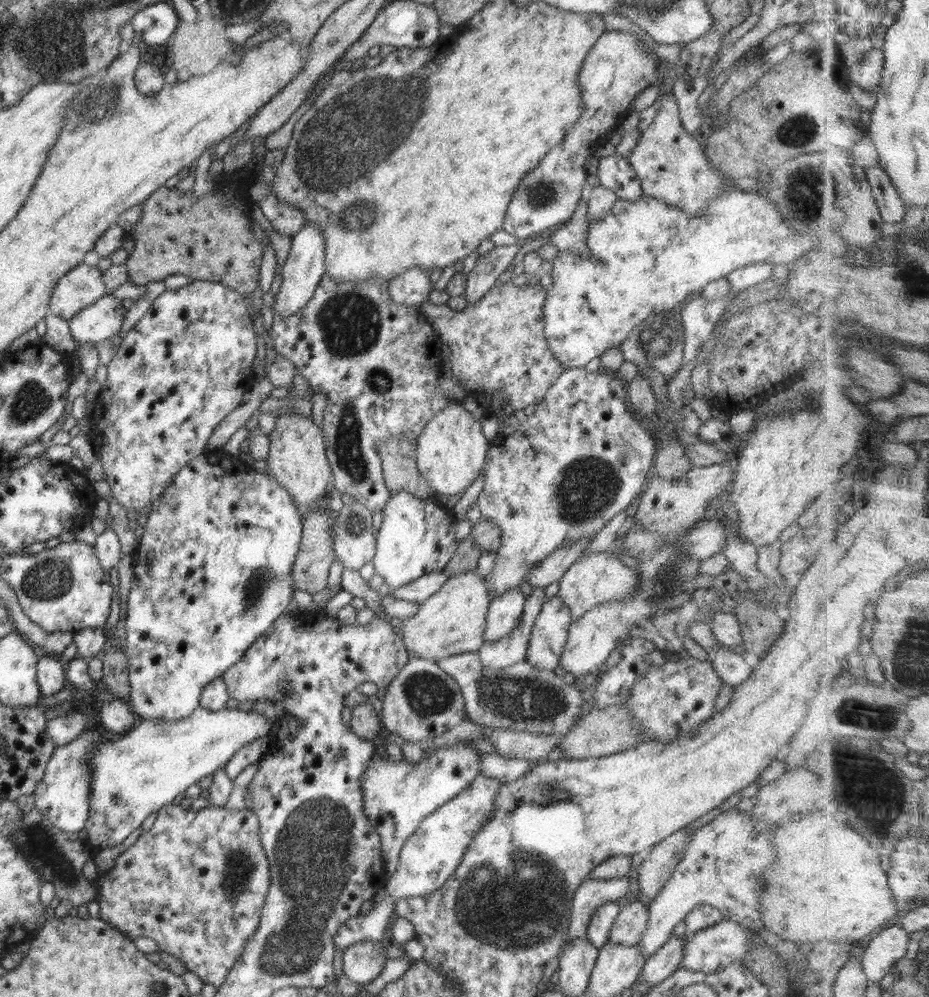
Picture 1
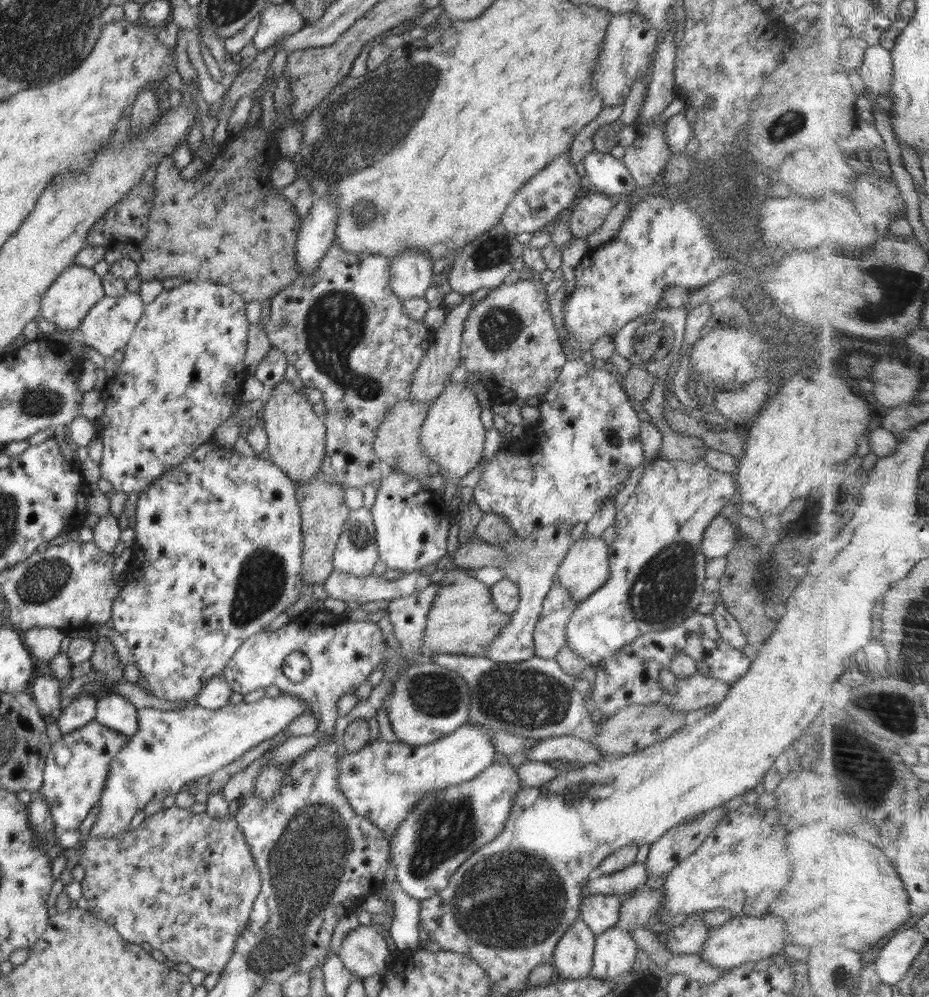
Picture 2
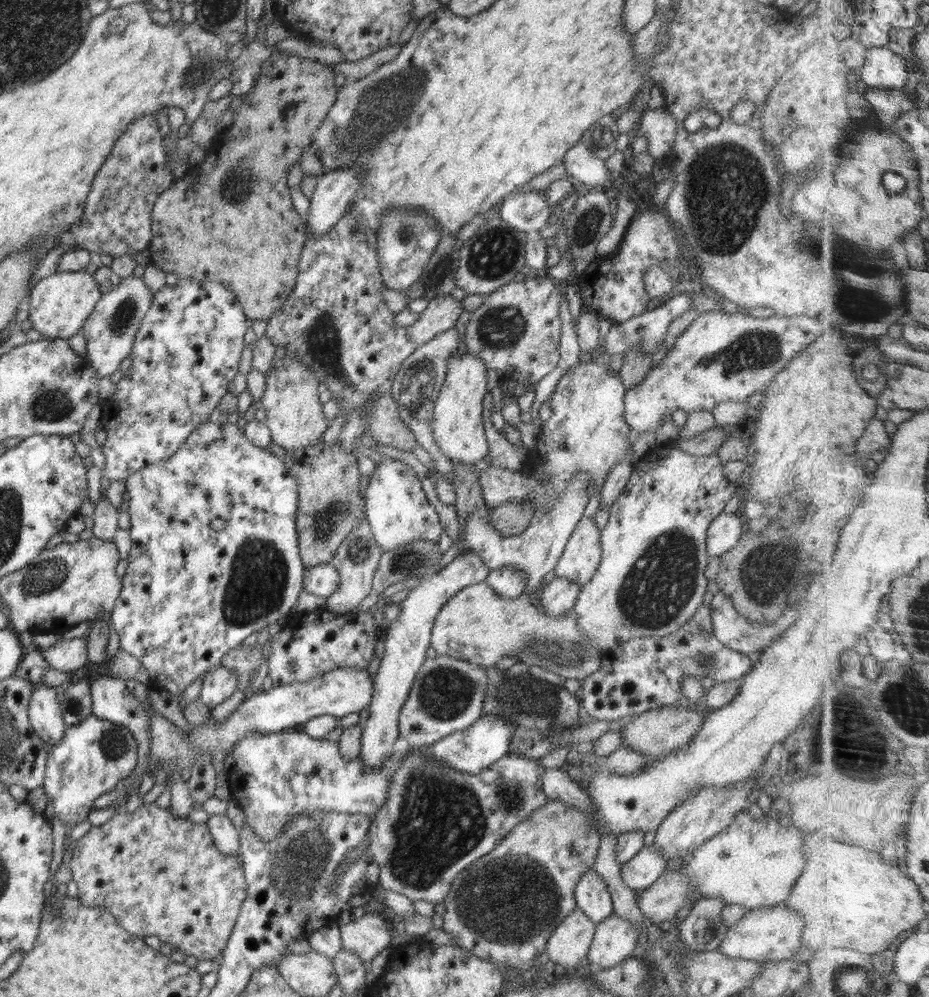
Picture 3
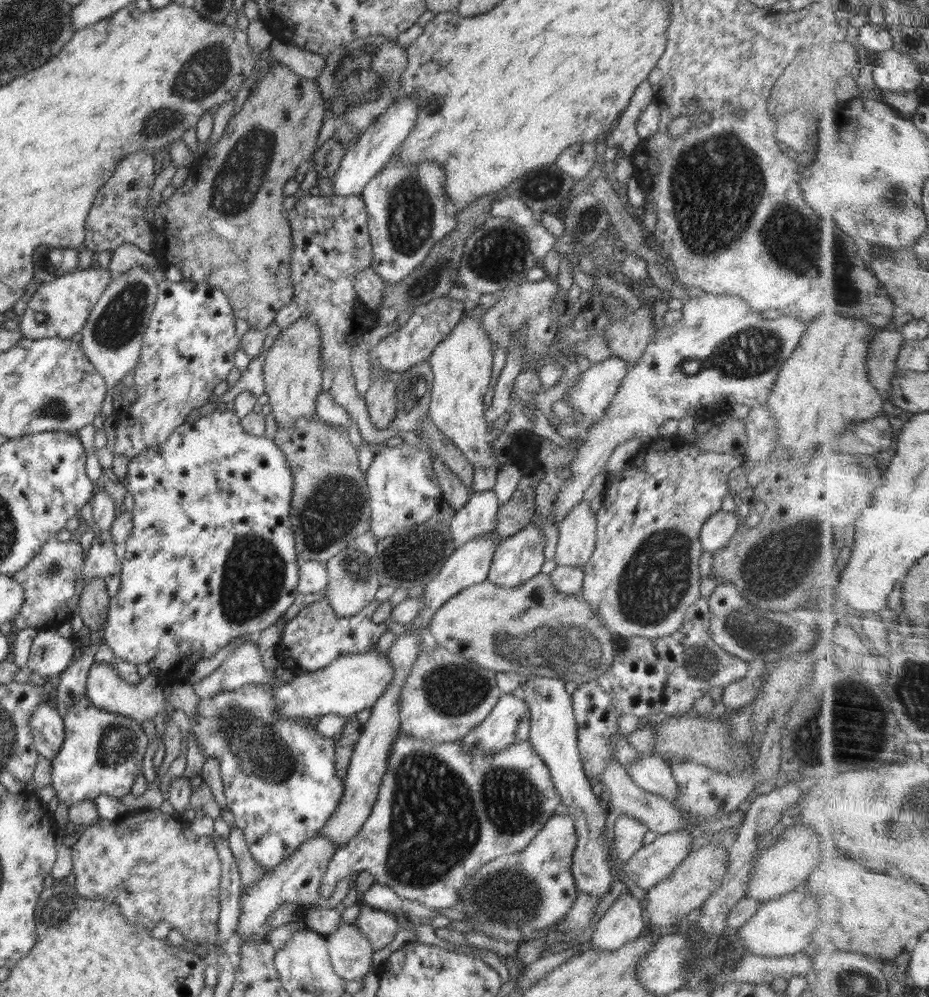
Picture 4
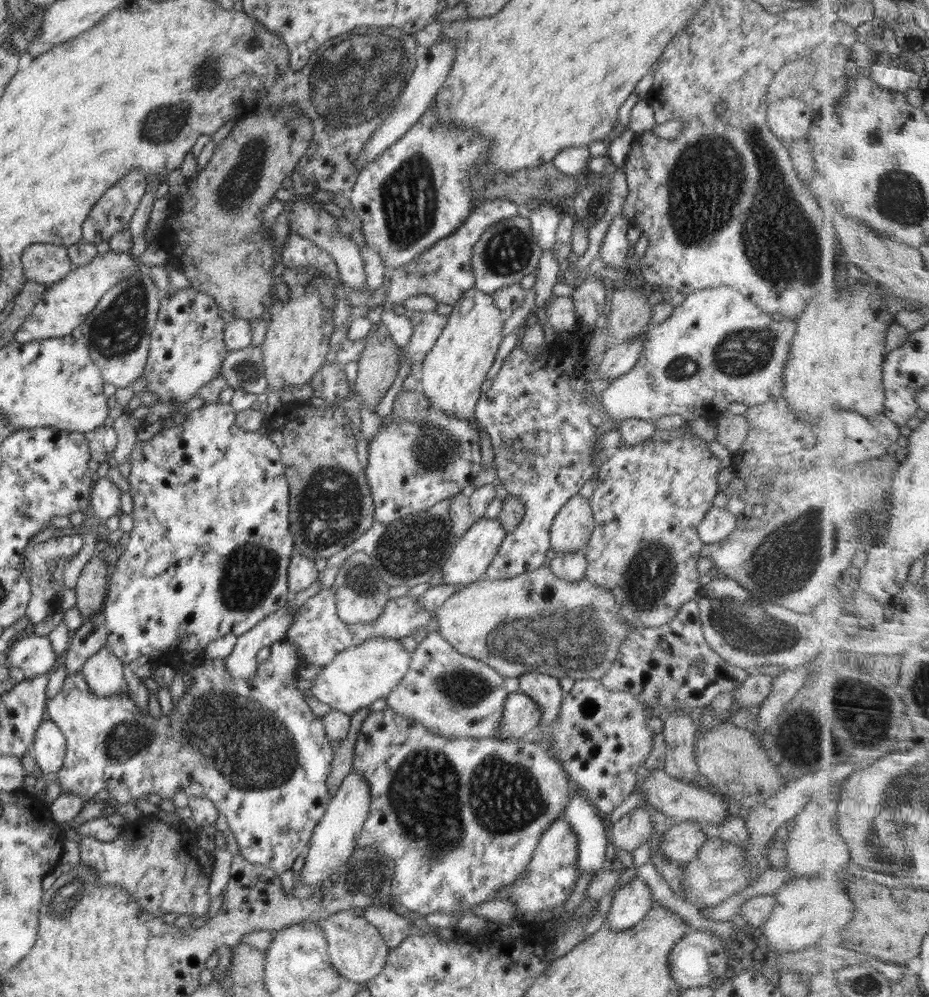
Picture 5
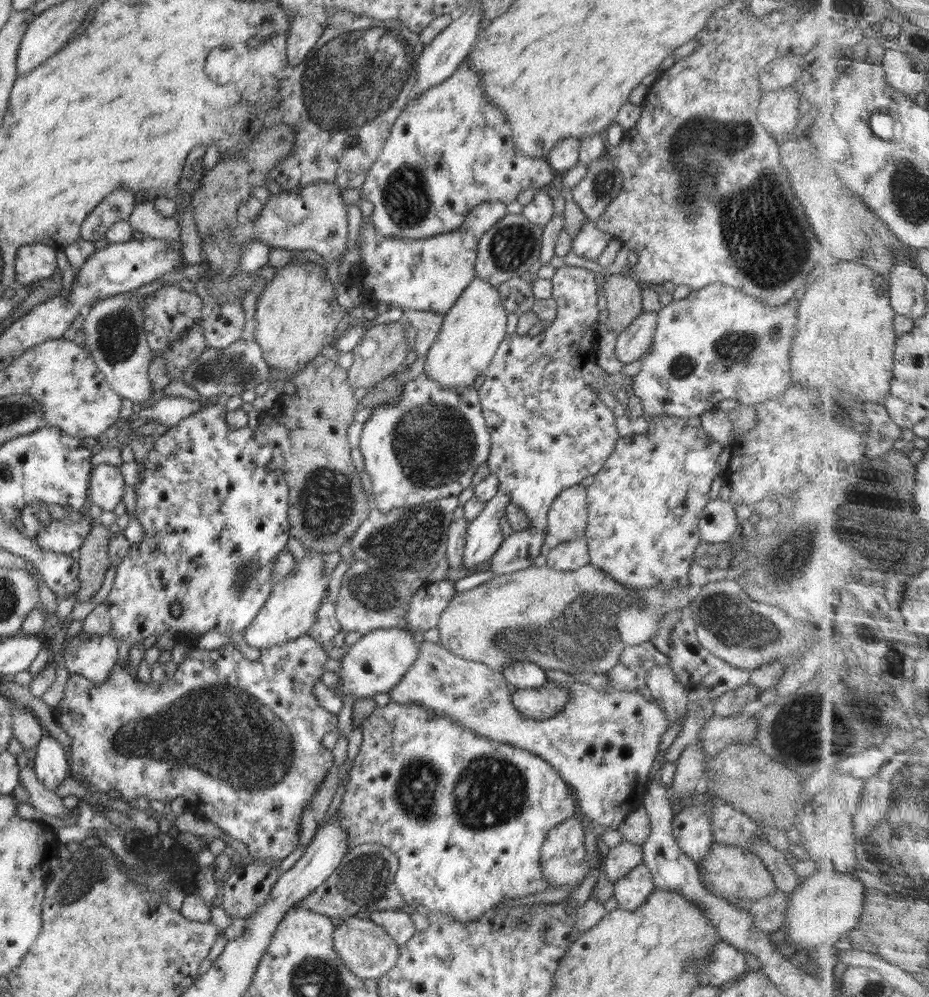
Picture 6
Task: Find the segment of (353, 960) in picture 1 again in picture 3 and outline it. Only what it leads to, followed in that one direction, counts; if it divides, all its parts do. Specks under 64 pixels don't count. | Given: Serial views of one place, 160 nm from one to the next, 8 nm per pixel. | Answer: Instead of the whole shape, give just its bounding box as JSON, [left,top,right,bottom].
[339,913,390,965]

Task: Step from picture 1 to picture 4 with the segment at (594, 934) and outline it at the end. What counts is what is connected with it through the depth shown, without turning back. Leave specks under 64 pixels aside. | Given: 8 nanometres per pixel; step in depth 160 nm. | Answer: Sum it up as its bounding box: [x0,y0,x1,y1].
[520,675,614,902]

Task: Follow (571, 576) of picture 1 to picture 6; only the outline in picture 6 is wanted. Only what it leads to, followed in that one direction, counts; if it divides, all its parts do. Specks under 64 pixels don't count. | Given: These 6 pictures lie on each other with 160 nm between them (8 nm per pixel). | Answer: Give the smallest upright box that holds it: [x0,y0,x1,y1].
[547,484,588,541]

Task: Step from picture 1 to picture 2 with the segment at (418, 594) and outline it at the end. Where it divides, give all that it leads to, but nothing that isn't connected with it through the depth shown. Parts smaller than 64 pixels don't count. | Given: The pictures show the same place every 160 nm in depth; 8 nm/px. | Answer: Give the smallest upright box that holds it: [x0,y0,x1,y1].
[323,570,432,606]

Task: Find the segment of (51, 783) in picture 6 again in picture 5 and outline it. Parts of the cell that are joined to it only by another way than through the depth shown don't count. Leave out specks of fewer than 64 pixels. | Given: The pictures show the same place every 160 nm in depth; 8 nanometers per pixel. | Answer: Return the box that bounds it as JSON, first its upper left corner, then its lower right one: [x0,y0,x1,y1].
[32,718,67,777]

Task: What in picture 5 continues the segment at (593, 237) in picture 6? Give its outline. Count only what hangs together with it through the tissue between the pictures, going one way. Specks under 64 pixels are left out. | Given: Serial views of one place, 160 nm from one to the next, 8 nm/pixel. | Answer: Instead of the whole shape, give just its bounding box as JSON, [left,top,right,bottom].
[600,210,630,268]

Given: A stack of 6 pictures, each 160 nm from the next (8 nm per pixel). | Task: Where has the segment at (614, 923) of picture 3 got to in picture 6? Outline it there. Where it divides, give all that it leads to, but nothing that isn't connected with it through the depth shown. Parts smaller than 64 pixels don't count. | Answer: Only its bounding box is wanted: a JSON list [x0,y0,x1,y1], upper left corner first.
[613,862,656,910]

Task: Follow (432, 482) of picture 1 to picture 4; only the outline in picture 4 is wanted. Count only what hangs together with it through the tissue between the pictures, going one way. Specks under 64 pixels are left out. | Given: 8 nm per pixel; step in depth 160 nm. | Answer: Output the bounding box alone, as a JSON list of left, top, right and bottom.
[428,306,498,469]

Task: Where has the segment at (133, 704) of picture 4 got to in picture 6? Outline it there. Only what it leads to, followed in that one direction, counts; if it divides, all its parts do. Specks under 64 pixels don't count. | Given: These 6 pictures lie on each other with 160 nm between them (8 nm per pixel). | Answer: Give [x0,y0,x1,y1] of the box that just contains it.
[63,634,119,682]

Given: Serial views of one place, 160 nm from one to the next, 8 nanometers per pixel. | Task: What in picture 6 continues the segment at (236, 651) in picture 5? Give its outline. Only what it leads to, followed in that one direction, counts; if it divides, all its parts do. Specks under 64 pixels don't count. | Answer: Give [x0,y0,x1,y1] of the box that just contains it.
[243,550,329,649]

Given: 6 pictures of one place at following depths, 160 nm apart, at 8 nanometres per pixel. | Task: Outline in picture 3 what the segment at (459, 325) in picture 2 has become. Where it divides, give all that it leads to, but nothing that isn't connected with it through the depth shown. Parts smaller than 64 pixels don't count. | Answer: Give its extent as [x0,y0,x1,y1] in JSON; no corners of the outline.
[391,326,460,476]

